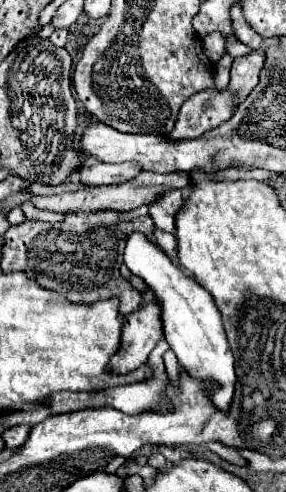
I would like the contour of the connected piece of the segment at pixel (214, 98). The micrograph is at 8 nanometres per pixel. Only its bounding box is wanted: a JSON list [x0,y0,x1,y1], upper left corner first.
[171,91,233,139]

